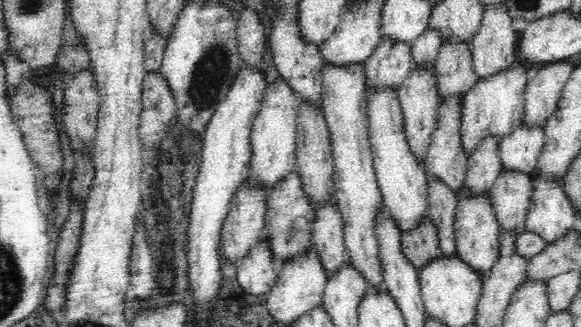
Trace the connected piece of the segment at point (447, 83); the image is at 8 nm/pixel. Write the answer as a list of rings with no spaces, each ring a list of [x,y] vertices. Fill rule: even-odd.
[[[445,38],[444,40],[433,63],[435,70],[437,70],[437,86],[439,86],[440,101],[451,94],[464,95],[478,78],[473,69],[473,55],[470,43],[467,41],[454,43],[451,38]]]

